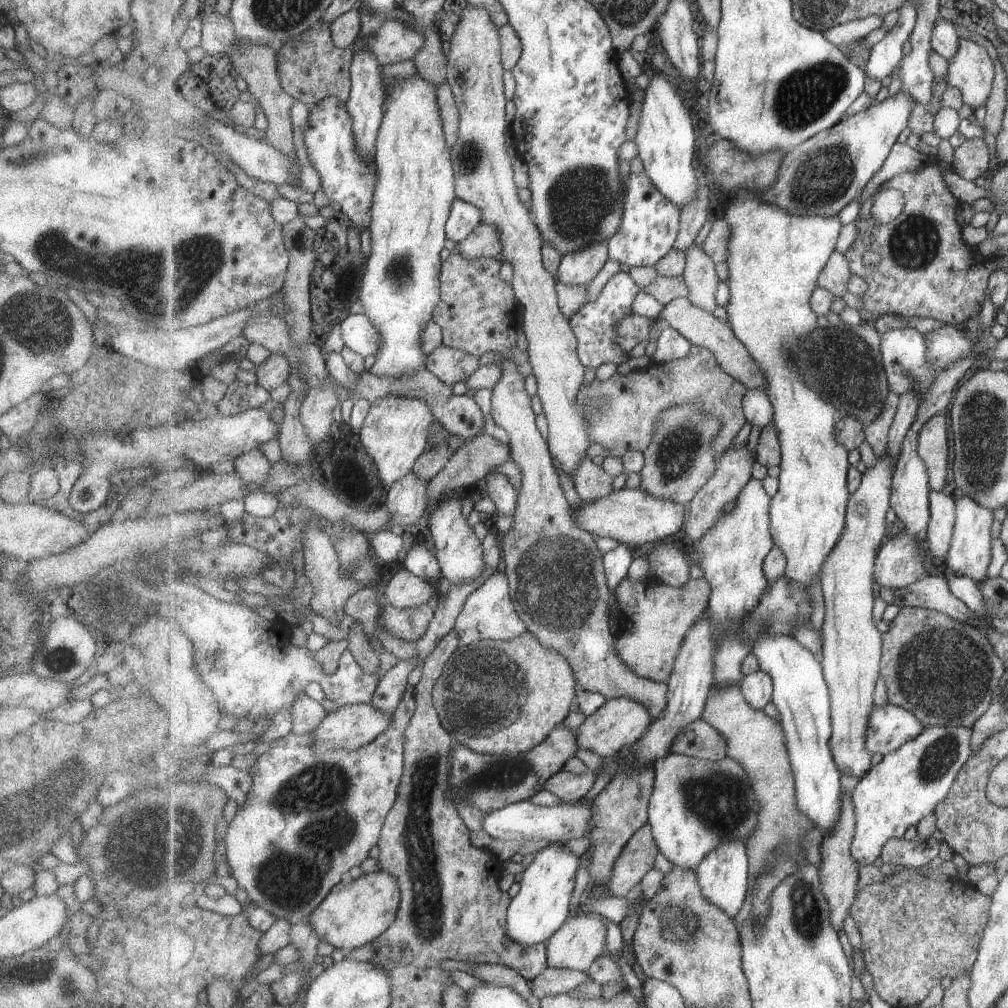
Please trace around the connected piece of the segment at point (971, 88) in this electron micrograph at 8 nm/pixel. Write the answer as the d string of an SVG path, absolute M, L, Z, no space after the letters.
M962 37L957 54L949 60L948 87L958 88L973 110L986 106L992 95L996 68L989 51L978 42Z

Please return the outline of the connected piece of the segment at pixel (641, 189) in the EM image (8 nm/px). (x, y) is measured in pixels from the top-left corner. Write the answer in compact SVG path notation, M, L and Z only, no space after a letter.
M643 170L640 173L630 173L625 178L626 196L621 228L609 240L610 258L629 267L653 267L661 258L665 258L678 240L682 225L682 210L674 202L671 202L666 195L659 190L658 186L647 176Z

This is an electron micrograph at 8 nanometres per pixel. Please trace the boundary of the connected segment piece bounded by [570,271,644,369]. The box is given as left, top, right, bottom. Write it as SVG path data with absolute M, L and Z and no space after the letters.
M619 271L602 288L594 302L587 303L570 320L572 329L578 338L578 355L586 368L599 368L601 364L611 362L616 366L629 358L626 351L616 342L618 340L618 324L633 314L633 306L644 284L629 272Z

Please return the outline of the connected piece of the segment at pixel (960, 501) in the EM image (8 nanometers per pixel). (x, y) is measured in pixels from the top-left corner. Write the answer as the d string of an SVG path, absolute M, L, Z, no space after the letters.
M956 494L956 525L950 552L942 566L948 566L957 575L970 576L979 584L987 580L987 569L990 568L993 554L991 526L993 512L985 505L980 505L972 496Z

